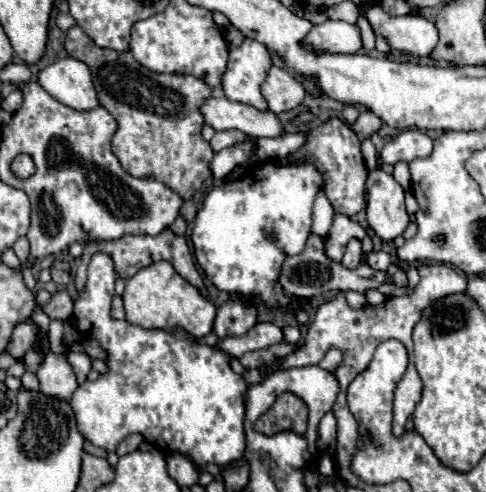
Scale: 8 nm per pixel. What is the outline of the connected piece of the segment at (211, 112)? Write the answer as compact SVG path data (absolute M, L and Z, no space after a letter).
M210 96L200 106L200 112L204 116L204 122L218 132L236 128L250 138L274 138L282 134L280 120L270 110L262 112L248 104L232 102L224 96Z

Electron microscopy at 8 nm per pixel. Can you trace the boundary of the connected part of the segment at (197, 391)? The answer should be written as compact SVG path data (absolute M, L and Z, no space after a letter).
M94 254L88 264L88 280L84 290L74 300L74 326L88 338L94 338L106 352L106 374L100 374L94 382L84 382L74 392L70 406L76 414L78 430L94 446L114 452L116 446L130 434L142 434L150 444L154 442L164 452L180 452L190 458L190 462L202 470L206 464L226 466L232 460L244 456L246 436L244 436L244 414L246 414L246 390L248 384L240 374L230 368L232 356L196 342L186 330L158 330L142 328L130 324L128 320L114 320L110 316L110 302L114 296L116 282L114 262L106 254Z

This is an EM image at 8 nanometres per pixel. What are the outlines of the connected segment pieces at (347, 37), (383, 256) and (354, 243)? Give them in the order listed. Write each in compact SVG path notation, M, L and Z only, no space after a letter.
M328 20L324 24L318 24L310 30L310 36L306 36L318 52L334 52L334 54L356 54L362 48L360 28L356 24Z
M380 250L380 252L370 252L370 254L366 256L366 262L368 262L374 270L386 270L386 268L390 266L392 258L390 258L388 252Z
M352 238L348 242L348 246L346 246L346 252L344 252L344 258L342 258L342 266L356 268L360 262L362 262L362 246L360 246L360 240Z

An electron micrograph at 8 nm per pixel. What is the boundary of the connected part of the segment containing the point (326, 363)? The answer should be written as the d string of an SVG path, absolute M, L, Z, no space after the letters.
M332 348L332 350L324 356L320 368L324 368L324 370L334 370L340 362L342 362L342 354L340 354L336 348Z

